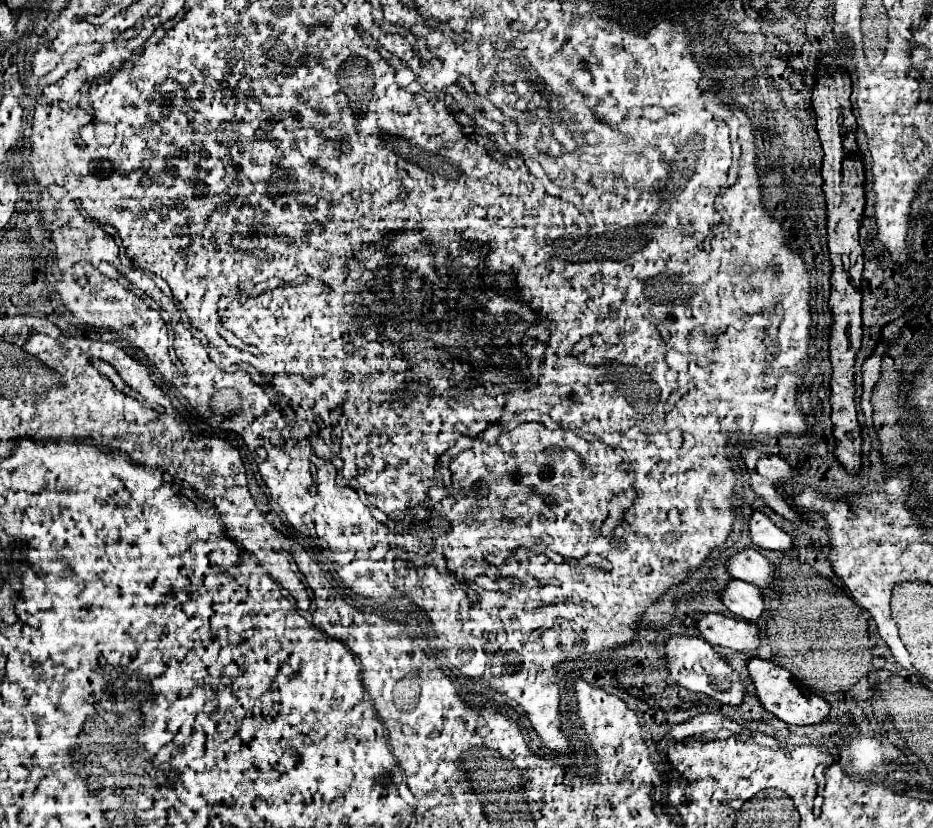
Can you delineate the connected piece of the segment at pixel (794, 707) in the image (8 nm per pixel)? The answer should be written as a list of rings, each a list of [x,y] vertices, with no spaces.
[[[751,657],[747,661],[747,673],[755,685],[755,691],[757,691],[757,697],[759,697],[759,703],[763,705],[763,709],[773,713],[781,721],[793,723],[793,725],[811,725],[811,723],[819,723],[827,717],[827,713],[829,713],[827,701],[823,697],[815,695],[813,691],[809,691],[789,671],[777,667],[775,663],[759,659],[759,657]]]

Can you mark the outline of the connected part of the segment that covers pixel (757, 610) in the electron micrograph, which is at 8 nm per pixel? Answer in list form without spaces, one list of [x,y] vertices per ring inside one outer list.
[[[731,579],[723,589],[721,589],[721,603],[739,617],[745,617],[749,621],[757,621],[765,609],[763,597],[759,587]]]

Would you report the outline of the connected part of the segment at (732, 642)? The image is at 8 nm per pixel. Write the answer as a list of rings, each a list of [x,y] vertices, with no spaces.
[[[699,613],[699,617],[695,617],[695,627],[713,647],[729,647],[733,651],[753,651],[759,647],[759,631],[735,617],[721,613]]]

